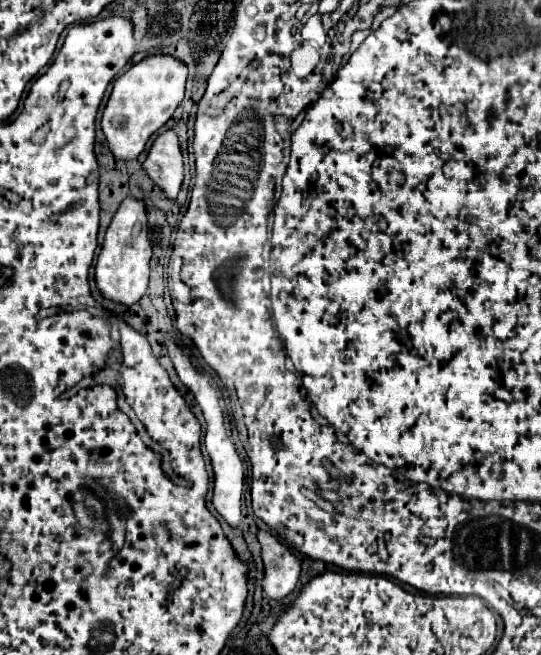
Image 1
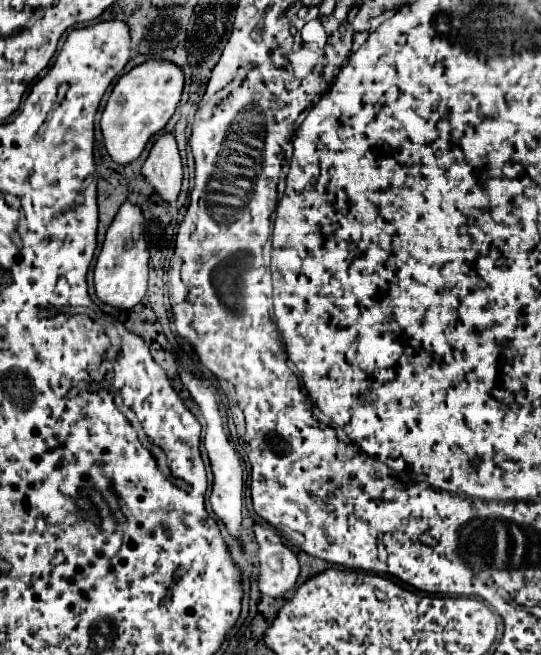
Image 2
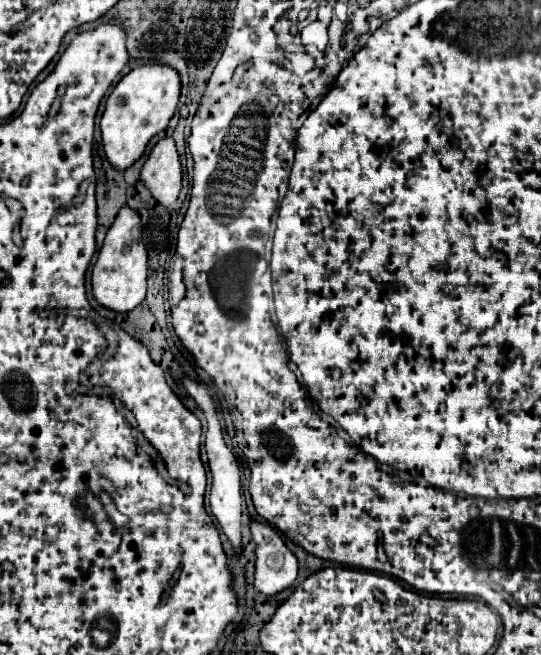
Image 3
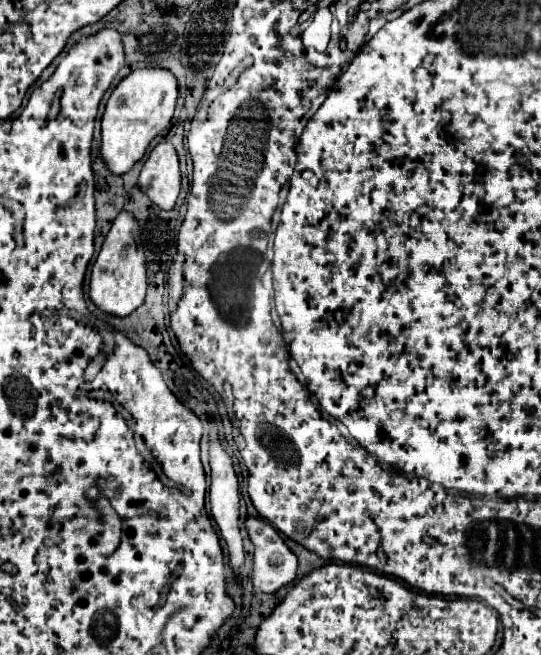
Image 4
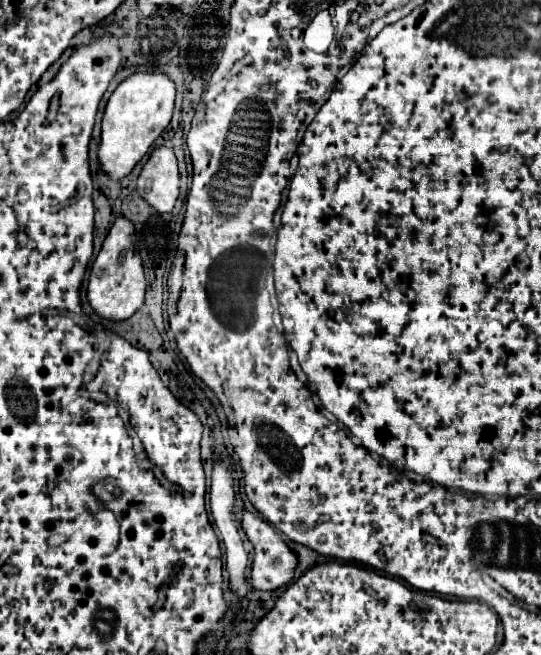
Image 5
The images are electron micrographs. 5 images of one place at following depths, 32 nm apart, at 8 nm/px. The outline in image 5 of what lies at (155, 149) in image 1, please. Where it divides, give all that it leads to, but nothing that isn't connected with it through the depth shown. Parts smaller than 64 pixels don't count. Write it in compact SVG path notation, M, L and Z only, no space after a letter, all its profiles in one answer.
M170 146L156 148L138 176L136 192L156 212L166 214L172 212L176 204L178 186L180 186L180 174L178 174L178 162L172 148Z

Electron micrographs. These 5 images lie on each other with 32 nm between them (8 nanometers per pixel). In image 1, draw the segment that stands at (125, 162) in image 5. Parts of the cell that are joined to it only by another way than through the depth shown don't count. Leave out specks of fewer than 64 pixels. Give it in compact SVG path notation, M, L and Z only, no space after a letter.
M148 56L142 62L134 64L114 82L100 124L108 148L116 160L128 162L138 158L148 138L156 134L172 118L174 110L182 102L186 78L188 78L186 64L182 64L174 56Z

